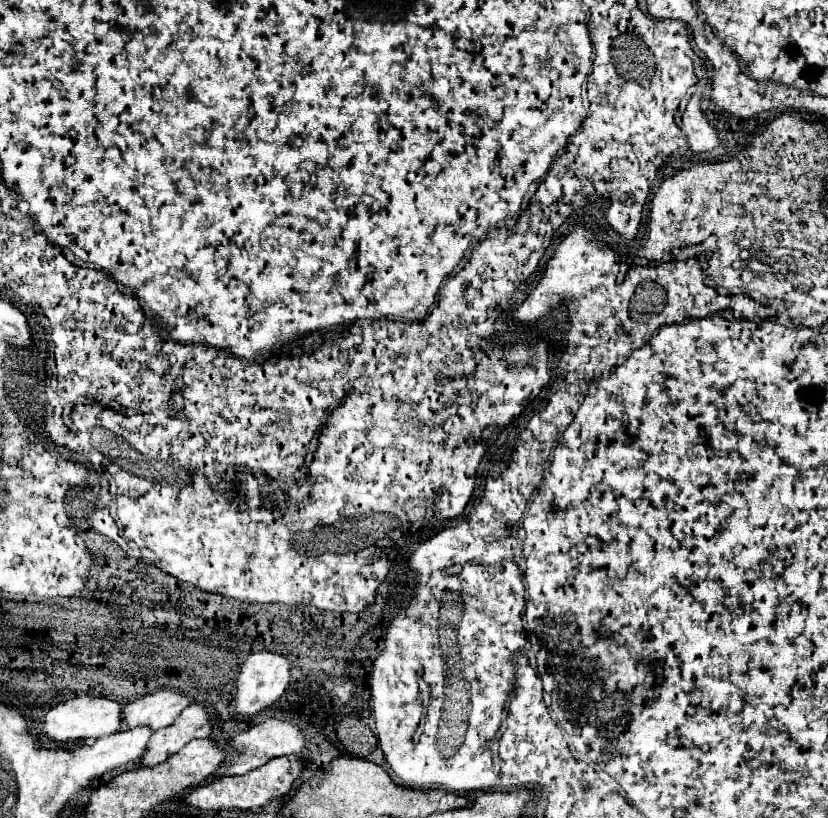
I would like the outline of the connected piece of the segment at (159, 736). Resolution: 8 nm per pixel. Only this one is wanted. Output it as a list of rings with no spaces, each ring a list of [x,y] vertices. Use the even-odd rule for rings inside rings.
[[[199,703],[189,705],[179,719],[153,733],[149,739],[143,765],[157,765],[167,761],[171,755],[175,755],[179,749],[183,749],[189,741],[199,737],[209,737],[213,733],[213,719],[207,713],[207,709]]]

